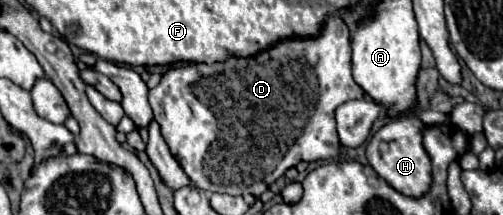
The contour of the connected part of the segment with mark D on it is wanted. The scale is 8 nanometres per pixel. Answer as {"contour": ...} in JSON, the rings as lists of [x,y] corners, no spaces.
{"contour":[[[329,16],[325,20],[325,26],[321,30],[319,38],[305,38],[305,40],[283,40],[277,46],[253,56],[253,58],[229,58],[223,64],[189,64],[183,68],[173,68],[163,74],[157,88],[149,90],[149,104],[153,108],[153,116],[161,126],[161,134],[179,162],[179,166],[185,170],[185,174],[191,178],[191,182],[203,190],[211,192],[223,192],[233,196],[261,196],[281,174],[285,174],[287,168],[297,166],[301,160],[313,162],[313,160],[327,160],[335,158],[339,154],[339,138],[335,130],[335,108],[347,100],[363,98],[363,90],[355,84],[351,76],[351,40],[349,30],[345,22],[339,16]]]}

